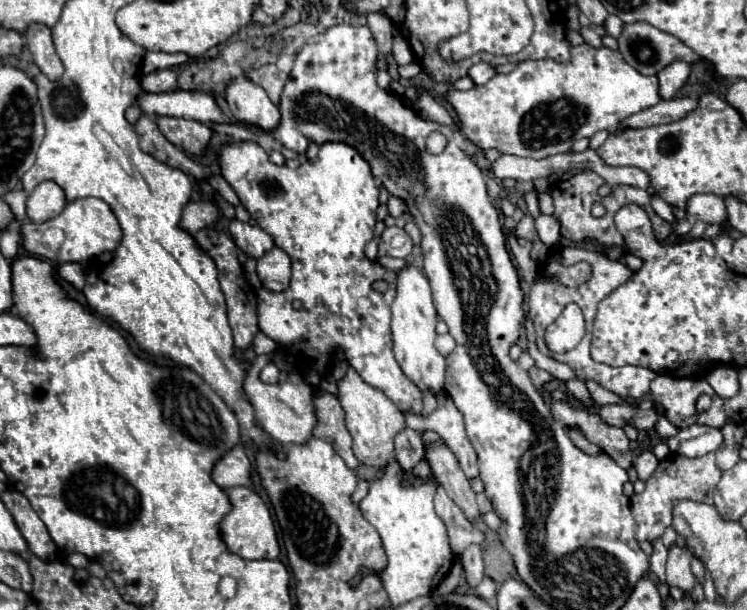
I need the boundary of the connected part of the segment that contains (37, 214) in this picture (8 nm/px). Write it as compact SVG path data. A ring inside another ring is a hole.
M53 181L39 183L27 199L27 217L33 223L45 223L57 217L65 207L65 193Z

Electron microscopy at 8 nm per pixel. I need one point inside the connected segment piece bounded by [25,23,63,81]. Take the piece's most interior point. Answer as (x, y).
(38, 37)

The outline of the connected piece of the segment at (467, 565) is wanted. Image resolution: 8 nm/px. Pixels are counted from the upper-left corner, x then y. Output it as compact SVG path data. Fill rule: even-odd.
M469 545L461 553L461 563L463 563L465 575L467 575L467 583L471 587L477 587L481 583L481 579L485 577L483 559L481 559L481 545Z

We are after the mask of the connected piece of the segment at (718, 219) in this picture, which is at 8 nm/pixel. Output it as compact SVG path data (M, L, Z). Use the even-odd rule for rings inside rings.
M697 193L689 197L687 203L687 219L703 221L703 223L723 223L727 221L727 209L721 197L709 193Z

